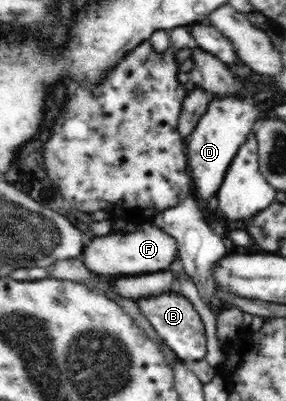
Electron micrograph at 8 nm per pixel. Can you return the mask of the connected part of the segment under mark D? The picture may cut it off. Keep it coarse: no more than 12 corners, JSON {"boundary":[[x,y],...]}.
{"boundary":[[211,96],[185,146],[192,191],[216,196],[262,110]]}

